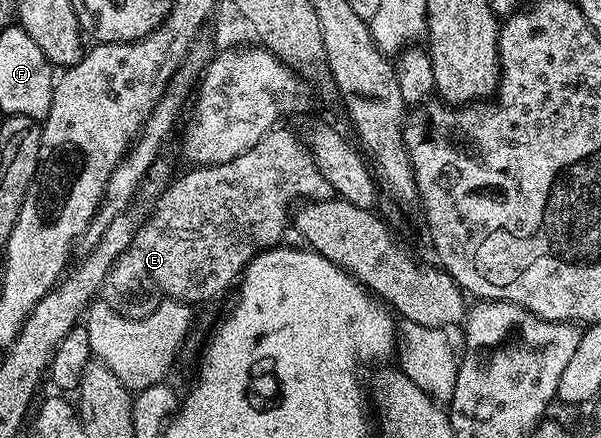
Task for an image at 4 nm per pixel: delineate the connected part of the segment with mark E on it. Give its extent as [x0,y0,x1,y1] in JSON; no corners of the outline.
[103,126,334,318]

